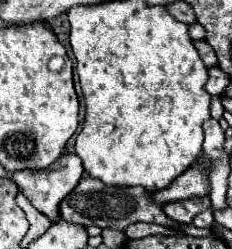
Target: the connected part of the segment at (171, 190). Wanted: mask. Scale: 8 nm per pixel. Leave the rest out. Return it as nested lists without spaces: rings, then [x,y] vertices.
[[[196,163],[184,171],[178,179],[174,179],[174,183],[170,183],[170,187],[158,191],[152,195],[152,199],[158,205],[166,205],[170,201],[182,201],[182,199],[190,199],[190,197],[202,197],[208,195],[208,181],[206,181],[206,171],[200,171],[200,165],[196,167]]]

